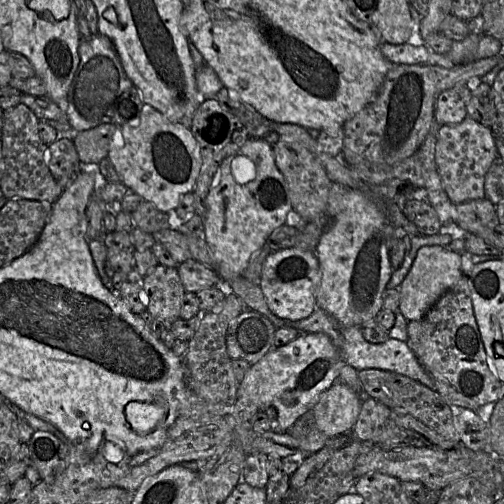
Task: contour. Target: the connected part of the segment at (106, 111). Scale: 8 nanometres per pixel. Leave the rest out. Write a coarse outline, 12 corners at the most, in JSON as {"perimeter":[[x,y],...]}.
{"perimeter":[[81,41],[67,95],[76,132],[112,123],[133,85],[113,42]]}

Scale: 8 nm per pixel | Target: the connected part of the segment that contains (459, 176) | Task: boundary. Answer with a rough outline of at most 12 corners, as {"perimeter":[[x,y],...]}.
{"perimeter":[[440,125],[435,161],[452,204],[485,198],[490,127]]}

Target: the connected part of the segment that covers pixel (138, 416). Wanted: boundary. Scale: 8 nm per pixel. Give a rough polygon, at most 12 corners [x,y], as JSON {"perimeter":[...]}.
{"perimeter":[[131,401],[125,414],[135,432],[147,434],[164,422],[160,404]]}

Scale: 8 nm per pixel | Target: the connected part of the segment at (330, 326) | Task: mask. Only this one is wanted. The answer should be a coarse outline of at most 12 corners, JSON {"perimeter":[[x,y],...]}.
{"perimeter":[[317,307],[284,319],[299,333],[326,334],[357,371],[388,370],[436,390],[407,343],[370,343]]}

